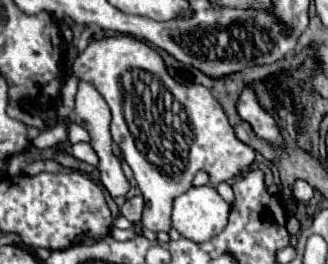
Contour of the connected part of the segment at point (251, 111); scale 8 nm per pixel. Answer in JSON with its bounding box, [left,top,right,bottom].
[236,85,282,147]

